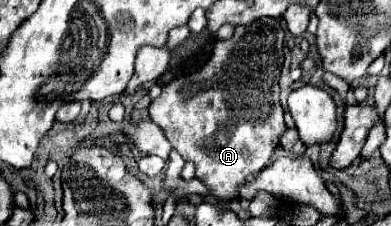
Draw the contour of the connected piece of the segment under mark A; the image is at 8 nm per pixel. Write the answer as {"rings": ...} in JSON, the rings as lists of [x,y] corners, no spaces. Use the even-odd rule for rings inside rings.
{"rings":[[[261,17],[255,23],[235,27],[231,39],[215,43],[211,59],[197,73],[173,79],[149,105],[149,115],[153,123],[163,129],[171,147],[177,149],[185,161],[195,163],[195,177],[203,181],[211,189],[211,195],[221,201],[235,199],[237,187],[245,183],[249,175],[257,175],[257,171],[265,169],[271,163],[279,137],[287,129],[279,103],[283,37],[285,31],[279,17]]]}

